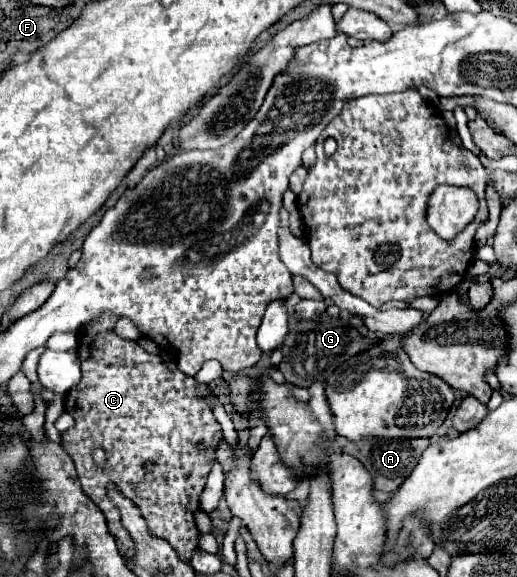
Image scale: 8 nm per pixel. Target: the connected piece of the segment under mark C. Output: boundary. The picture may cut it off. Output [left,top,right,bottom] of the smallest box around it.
[60,315,222,561]

